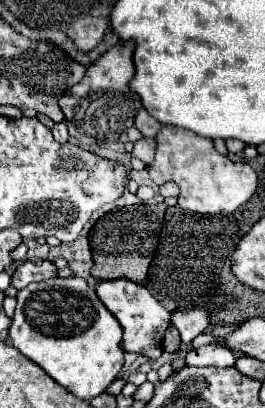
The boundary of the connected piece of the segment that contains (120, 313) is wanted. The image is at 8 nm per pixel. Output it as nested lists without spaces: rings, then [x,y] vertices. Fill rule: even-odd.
[[[130,279],[100,281],[96,285],[96,293],[124,329],[124,339],[122,339],[124,351],[134,351],[148,359],[158,359],[162,353],[164,331],[170,325],[170,311],[166,311],[166,307],[144,285],[138,285]]]

